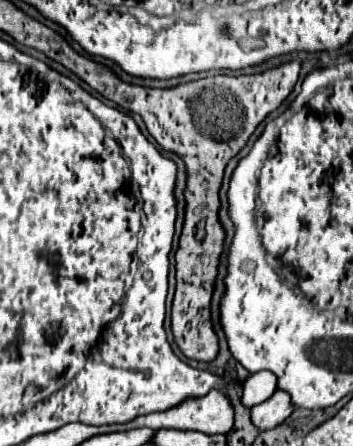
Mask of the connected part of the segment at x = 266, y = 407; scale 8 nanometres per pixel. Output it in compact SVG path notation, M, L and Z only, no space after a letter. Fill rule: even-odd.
M276 390L268 400L252 406L252 424L258 430L274 428L282 424L292 414L292 410L294 406L290 402L290 394L286 394L284 390Z

